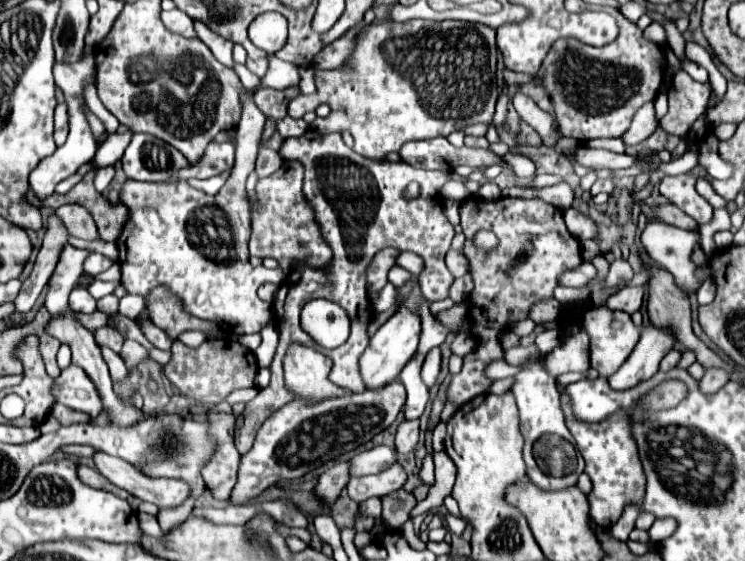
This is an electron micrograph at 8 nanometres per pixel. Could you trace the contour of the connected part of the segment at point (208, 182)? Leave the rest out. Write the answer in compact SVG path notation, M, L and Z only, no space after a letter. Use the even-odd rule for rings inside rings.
M222 173L222 175L218 175L218 177L210 177L210 179L204 179L204 181L200 181L200 179L190 179L188 183L190 183L192 187L204 191L204 193L214 195L214 193L218 193L220 187L226 183L226 177L228 177L228 173Z

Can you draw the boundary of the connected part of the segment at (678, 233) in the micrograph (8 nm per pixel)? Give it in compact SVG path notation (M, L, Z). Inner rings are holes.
M650 223L642 233L646 253L652 257L652 261L666 267L666 271L674 275L678 287L682 287L684 293L696 291L700 287L694 279L696 265L690 261L692 247L698 239L698 233L664 223Z

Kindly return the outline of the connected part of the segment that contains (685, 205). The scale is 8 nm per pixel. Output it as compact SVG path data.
M690 173L678 177L664 177L660 181L660 195L678 205L684 213L696 220L698 225L709 223L713 207L694 191L694 179Z

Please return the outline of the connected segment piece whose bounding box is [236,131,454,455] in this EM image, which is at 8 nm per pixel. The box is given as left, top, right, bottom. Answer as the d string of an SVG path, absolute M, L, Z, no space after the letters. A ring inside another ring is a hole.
M306 131L300 137L290 137L282 143L280 155L284 159L298 159L304 165L304 195L312 205L314 221L320 225L322 239L332 249L332 259L326 267L300 265L290 281L284 281L274 297L274 317L276 327L280 331L280 343L277 345L274 361L270 365L272 379L268 389L260 389L258 395L246 403L242 415L236 417L236 449L240 455L248 453L258 429L262 423L280 407L290 403L296 395L286 389L282 377L282 357L284 349L288 349L292 339L302 343L310 343L308 335L300 327L300 311L302 307L316 298L338 301L350 315L352 333L348 341L335 349L320 349L326 357L332 359L330 381L338 387L346 387L352 393L362 393L366 385L362 385L362 375L358 373L358 361L364 353L370 337L368 325L372 321L372 305L366 291L366 267L372 257L386 247L394 249L410 249L424 259L424 269L420 273L420 289L428 303L450 297L450 287L454 283L454 275L448 271L444 263L444 255L450 249L450 241L454 237L454 227L446 219L438 191L448 181L446 171L424 171L406 165L404 161L370 161L358 153L354 153L344 141L340 133L320 135L318 131ZM410 181L420 181L420 197L408 201L404 191ZM312 281L322 287L312 287Z

